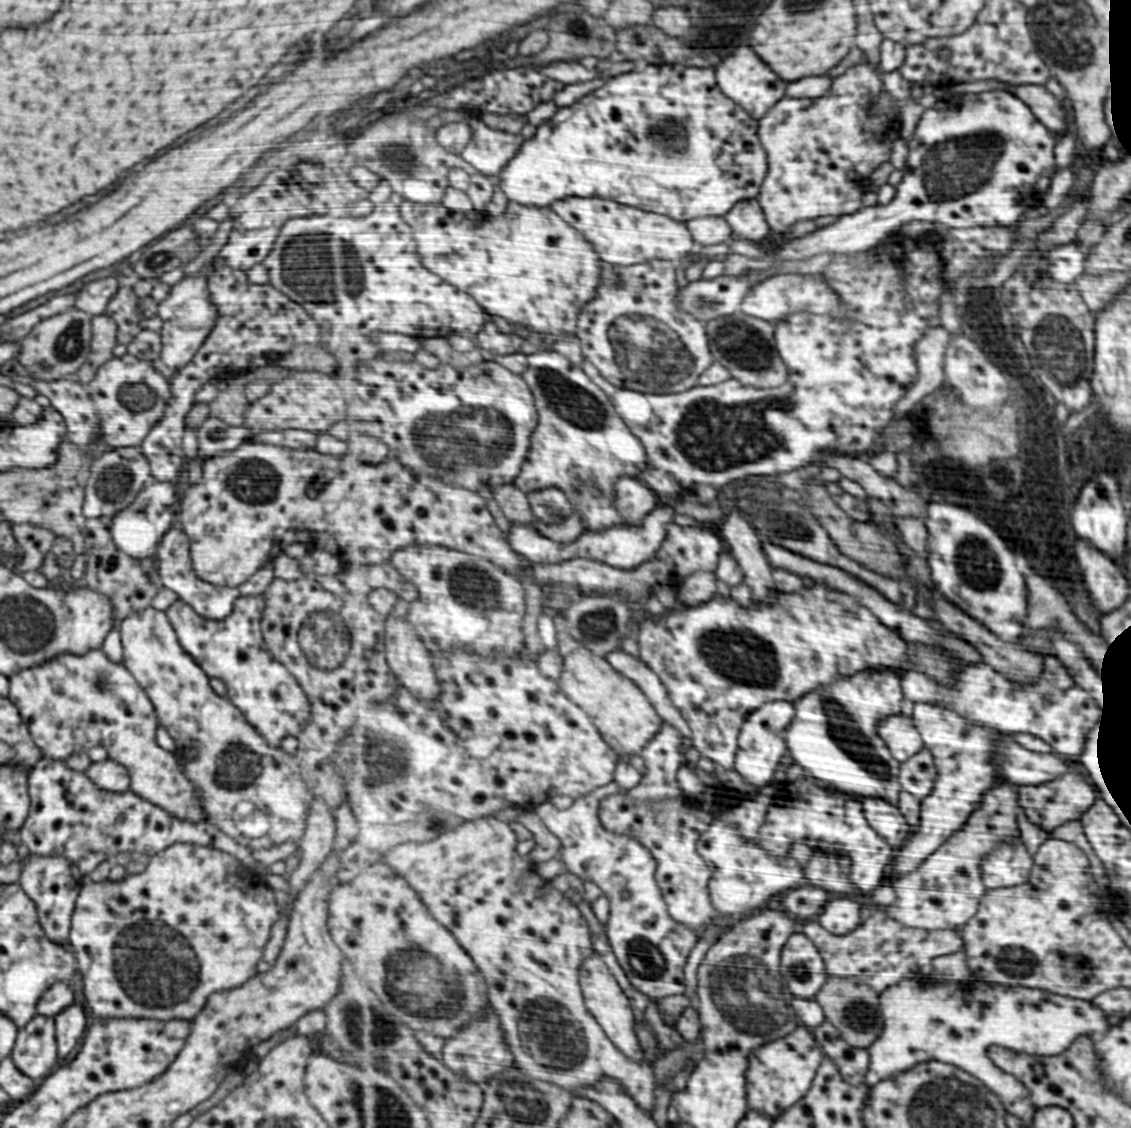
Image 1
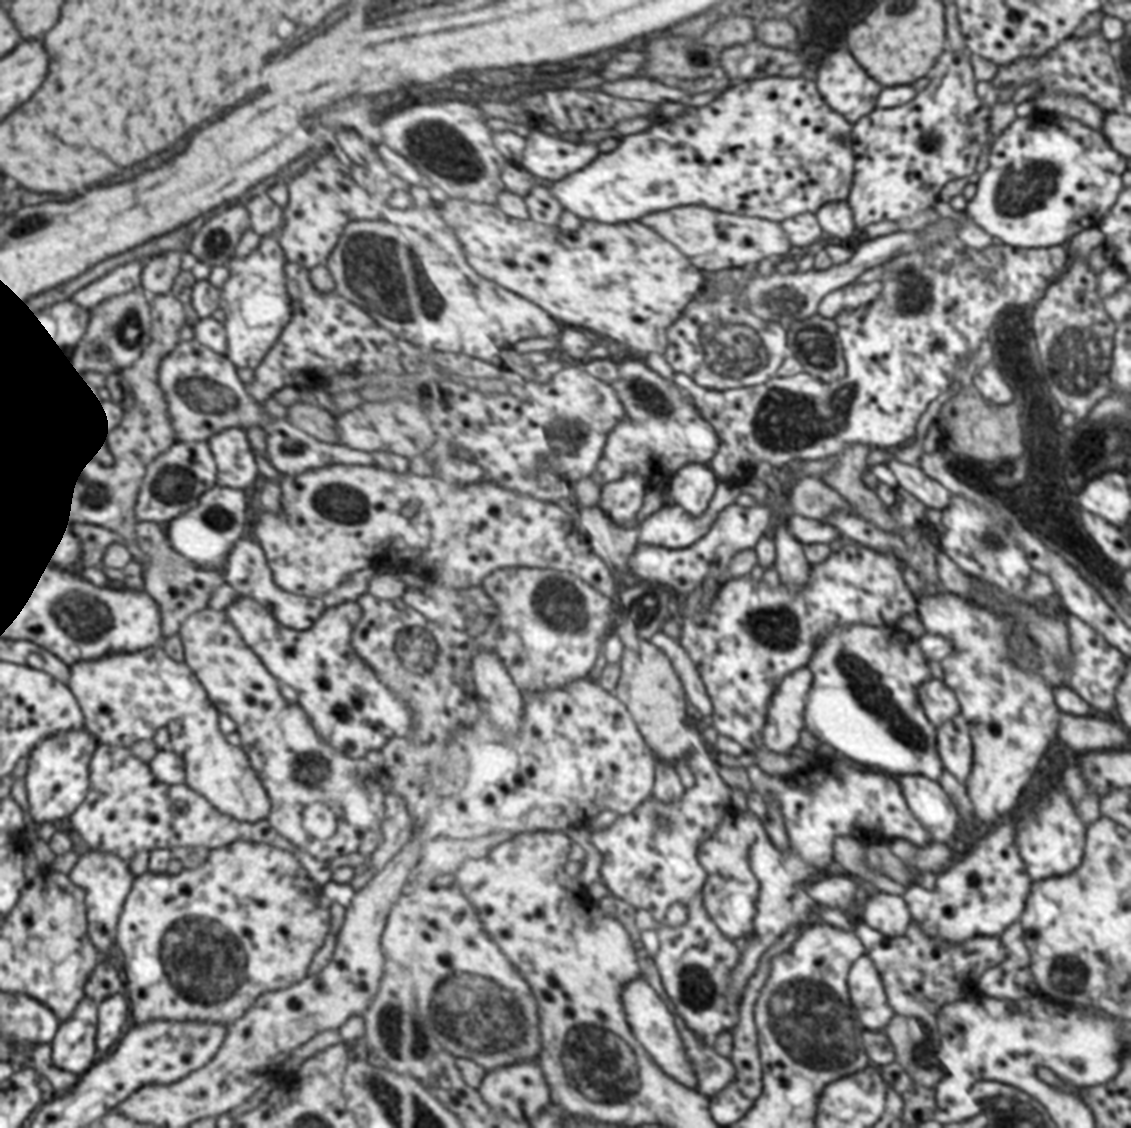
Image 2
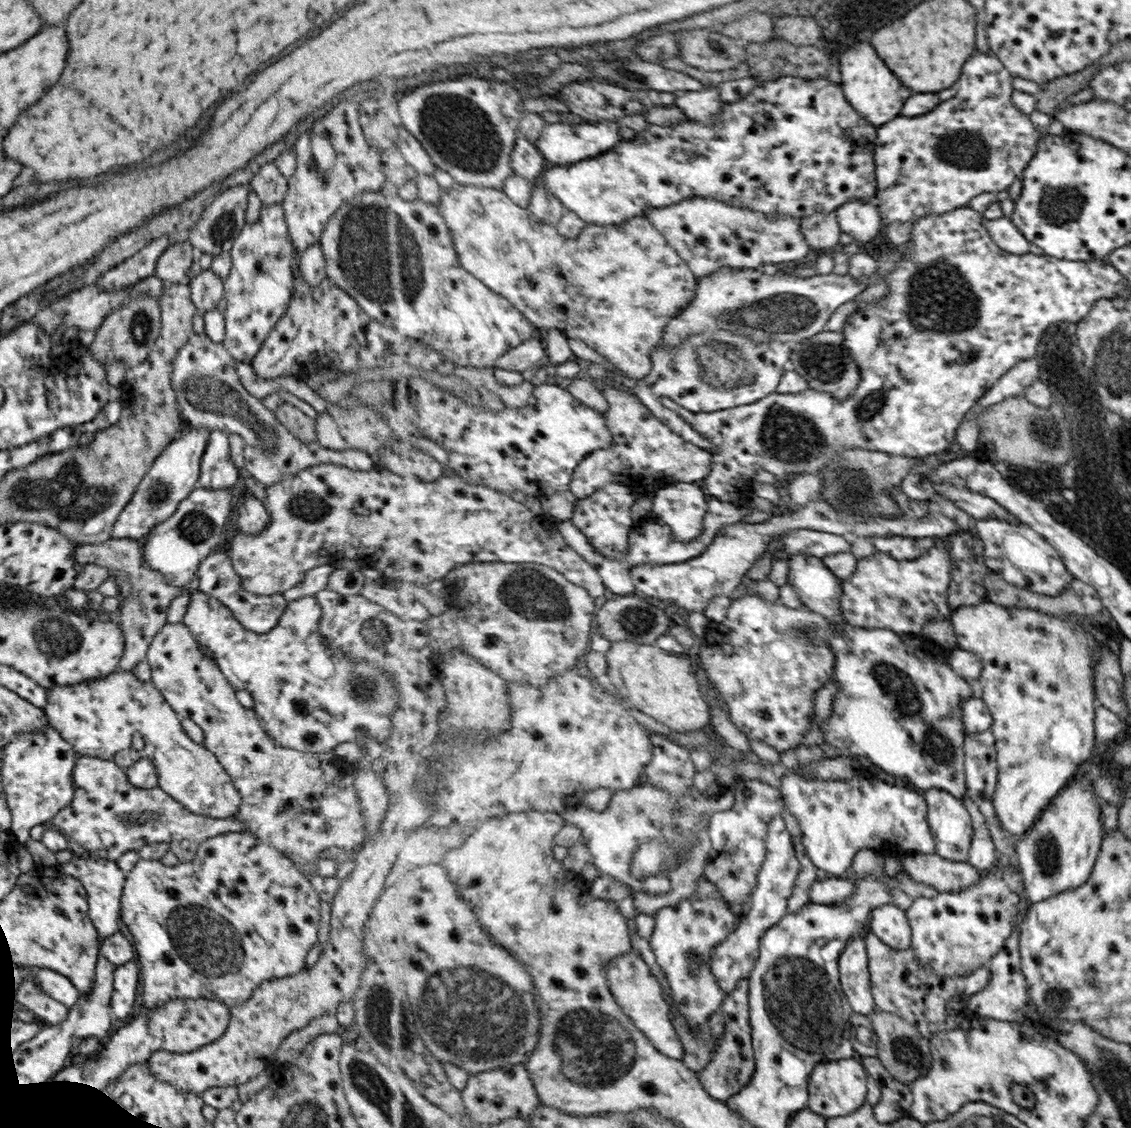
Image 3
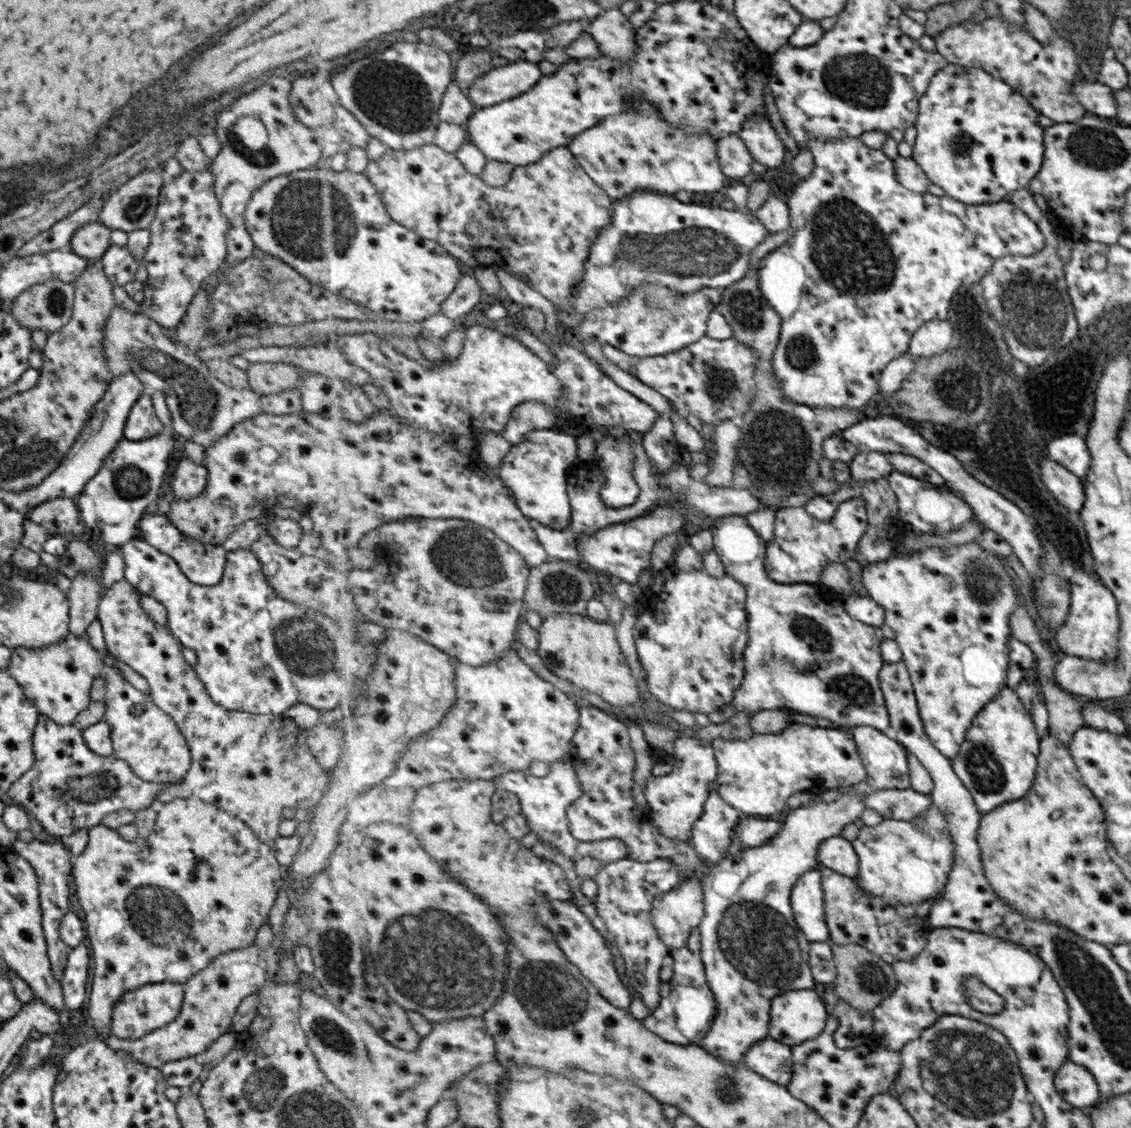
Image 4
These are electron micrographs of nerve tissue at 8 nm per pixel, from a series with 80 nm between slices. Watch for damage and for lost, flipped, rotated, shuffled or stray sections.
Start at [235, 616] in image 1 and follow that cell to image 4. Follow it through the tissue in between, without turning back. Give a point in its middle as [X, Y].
[255, 654]

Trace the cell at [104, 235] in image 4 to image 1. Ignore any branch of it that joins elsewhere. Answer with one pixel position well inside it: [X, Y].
[91, 300]

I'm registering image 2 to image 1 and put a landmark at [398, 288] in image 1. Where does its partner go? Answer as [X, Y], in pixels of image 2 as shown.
[461, 292]

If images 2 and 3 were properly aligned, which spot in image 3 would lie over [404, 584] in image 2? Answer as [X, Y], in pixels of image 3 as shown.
[360, 579]

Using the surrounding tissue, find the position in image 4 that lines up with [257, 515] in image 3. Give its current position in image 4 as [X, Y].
[188, 467]

